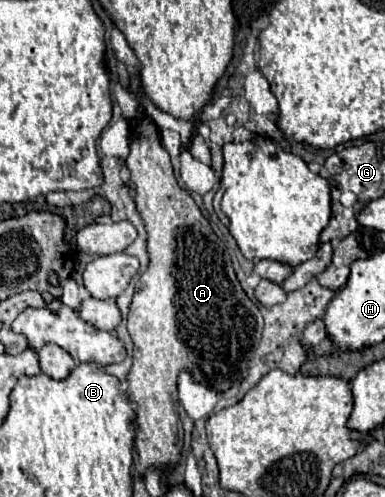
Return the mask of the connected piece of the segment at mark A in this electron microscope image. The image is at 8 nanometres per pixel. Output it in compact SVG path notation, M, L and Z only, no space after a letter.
M139 109L141 117L135 123L131 135L129 155L125 165L131 173L135 185L135 207L141 215L147 231L147 251L149 267L141 275L133 301L127 315L127 331L133 339L133 365L127 375L127 397L137 405L135 409L135 443L133 459L137 473L145 473L149 465L177 465L183 449L183 427L177 413L177 375L187 369L195 375L195 381L207 381L219 391L237 389L239 373L249 365L251 351L261 341L263 315L259 307L241 289L231 259L225 251L223 241L213 233L209 221L201 215L197 203L191 195L177 185L173 177L173 167L169 163L169 153L161 145L161 135L155 121Z

